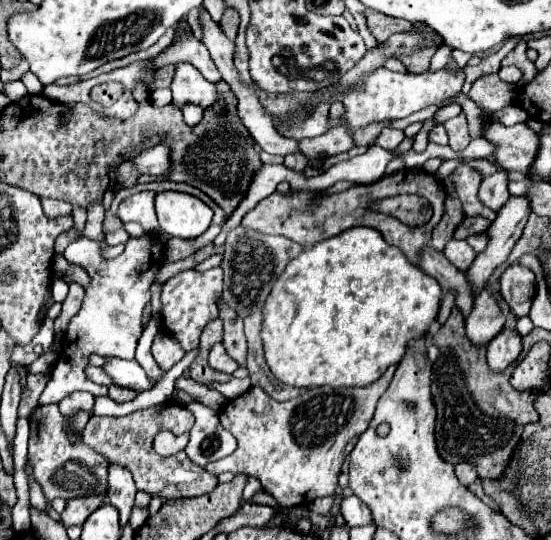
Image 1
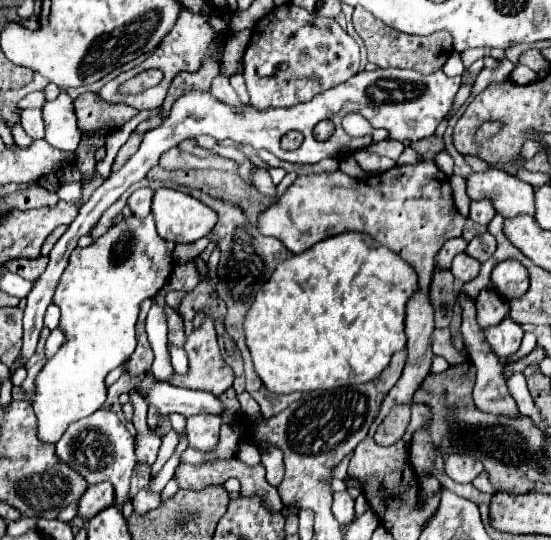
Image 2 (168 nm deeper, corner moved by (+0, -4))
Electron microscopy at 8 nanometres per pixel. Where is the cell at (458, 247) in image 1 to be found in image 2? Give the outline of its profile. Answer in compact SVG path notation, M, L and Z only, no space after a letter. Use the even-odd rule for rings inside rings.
M466 253L456 255L456 259L454 259L454 263L452 263L452 273L454 273L454 277L456 277L458 281L468 283L468 281L472 281L472 279L478 275L478 271L480 271L480 263L478 263L476 259L472 259L472 257L466 255Z

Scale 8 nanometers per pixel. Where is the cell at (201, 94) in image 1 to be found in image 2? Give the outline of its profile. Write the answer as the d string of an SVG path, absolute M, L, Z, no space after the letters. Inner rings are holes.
M374 69L374 71L360 71L348 83L342 83L340 87L334 87L332 91L324 91L312 99L312 103L300 103L300 107L290 107L290 109L272 109L272 111L252 111L250 105L244 107L244 115L232 113L232 107L212 99L210 93L200 93L200 91L188 91L184 97L180 97L172 111L170 117L156 129L144 135L144 141L140 149L124 163L122 169L114 171L102 187L94 191L88 203L80 207L78 217L72 221L72 225L66 229L66 233L56 241L54 249L50 251L50 261L46 271L36 279L32 293L28 295L28 305L24 309L24 345L22 345L22 355L28 359L36 351L36 343L42 331L42 317L46 307L52 303L54 289L68 265L68 257L76 247L76 241L82 235L88 235L88 231L94 227L94 223L100 219L100 215L136 181L144 179L146 173L158 165L162 153L166 153L172 147L178 147L182 141L196 137L196 135L212 135L214 139L232 139L236 143L248 143L254 149L266 149L274 153L282 161L290 163L302 163L302 165L312 165L318 163L320 159L332 157L332 159L344 159L350 153L370 145L372 135L364 135L360 139L350 137L342 129L342 119L356 111L362 117L368 119L368 123L374 129L386 129L388 139L394 141L418 141L424 137L434 135L438 123L448 115L448 111L454 105L458 87L460 87L462 77L448 77L444 71L436 71L430 75L422 75L414 69ZM330 119L336 125L334 135L328 141L316 141L312 137L312 129L316 127L318 121ZM288 131L300 131L304 135L304 143L296 151L284 151L280 149L280 139Z

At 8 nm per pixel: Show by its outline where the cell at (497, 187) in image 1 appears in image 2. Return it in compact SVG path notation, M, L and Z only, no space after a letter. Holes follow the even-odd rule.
M480 199L480 201L472 201L470 205L470 219L478 225L488 225L492 221L492 217L496 215L496 209L492 207L492 203Z

